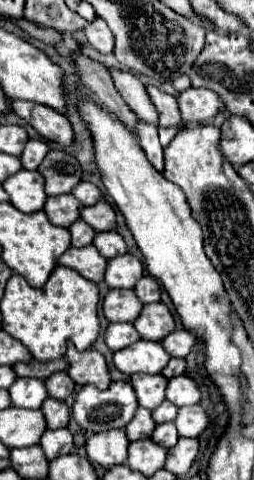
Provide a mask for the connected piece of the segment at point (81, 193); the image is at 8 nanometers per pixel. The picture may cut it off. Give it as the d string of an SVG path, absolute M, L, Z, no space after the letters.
M81 181L71 193L73 193L77 199L81 199L81 205L93 205L93 203L97 203L97 201L93 201L93 199L101 199L99 187L95 187L93 183L85 183L85 181Z

